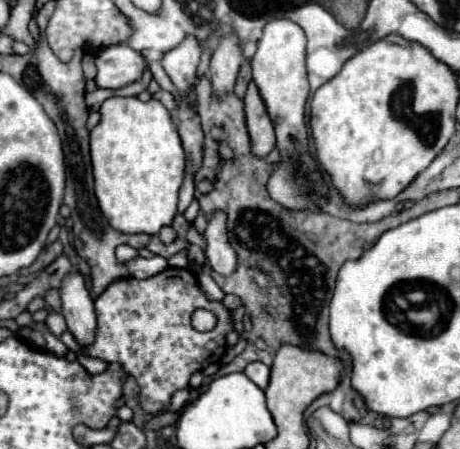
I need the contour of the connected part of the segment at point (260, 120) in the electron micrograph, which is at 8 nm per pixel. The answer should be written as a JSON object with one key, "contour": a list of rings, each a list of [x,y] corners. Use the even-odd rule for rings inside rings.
{"contour":[[[250,81],[248,85],[244,101],[246,101],[246,123],[252,139],[252,151],[258,157],[266,157],[276,145],[276,135],[272,119],[264,107],[264,101],[260,99],[260,91],[254,81]]]}

